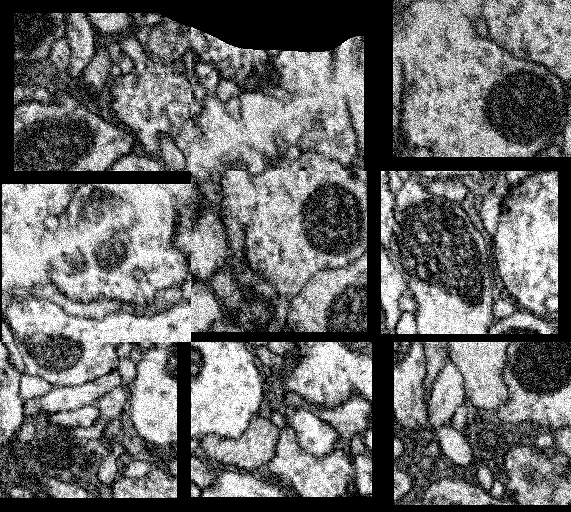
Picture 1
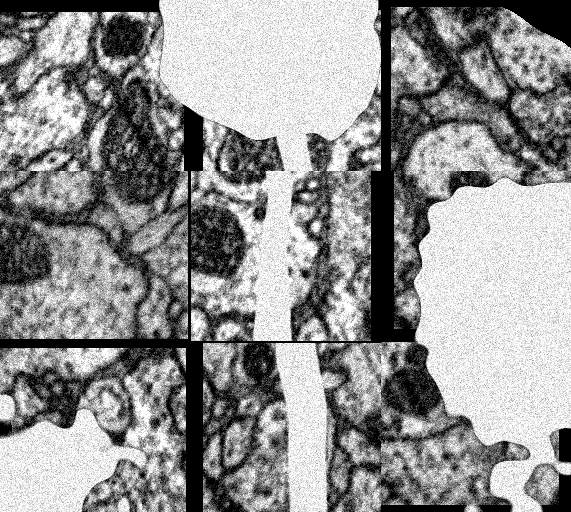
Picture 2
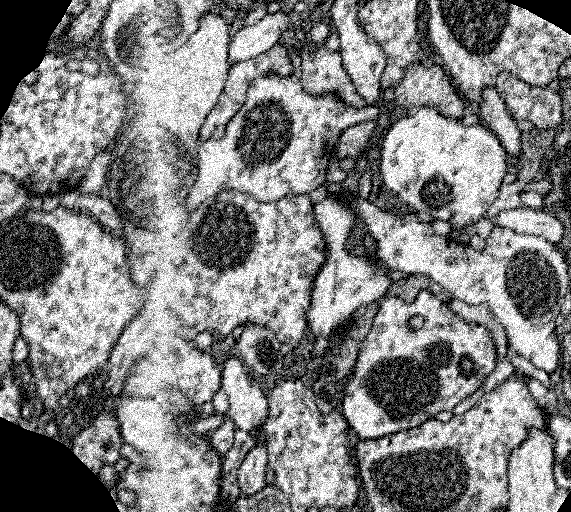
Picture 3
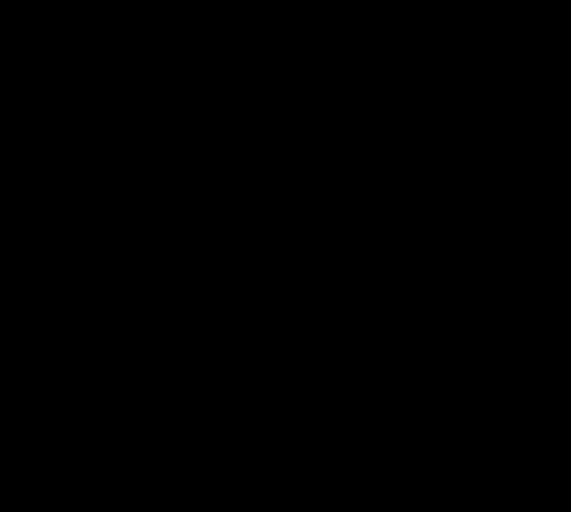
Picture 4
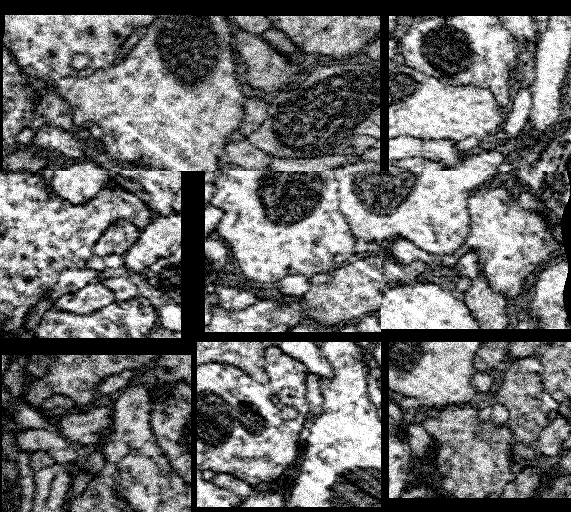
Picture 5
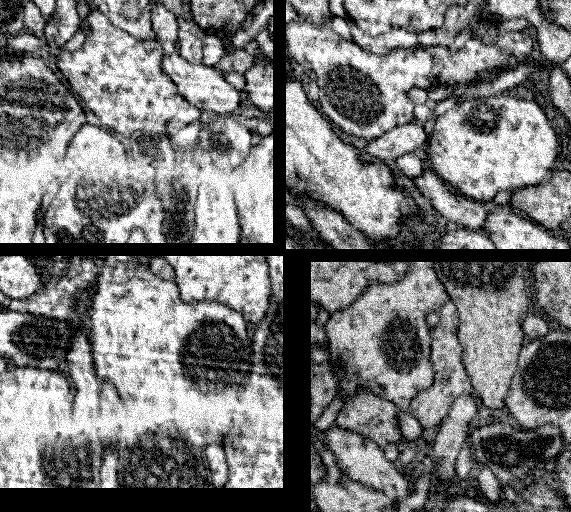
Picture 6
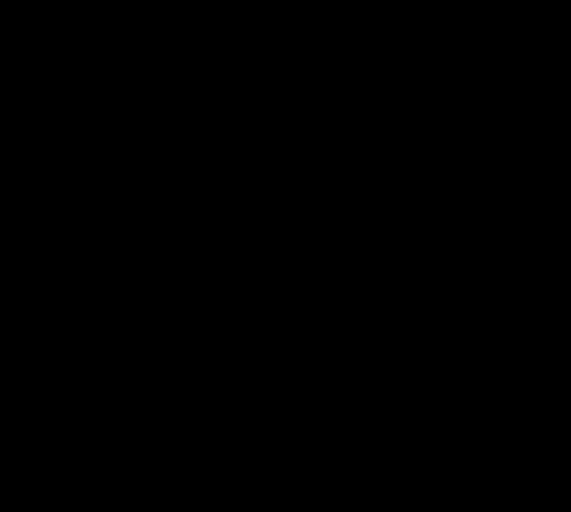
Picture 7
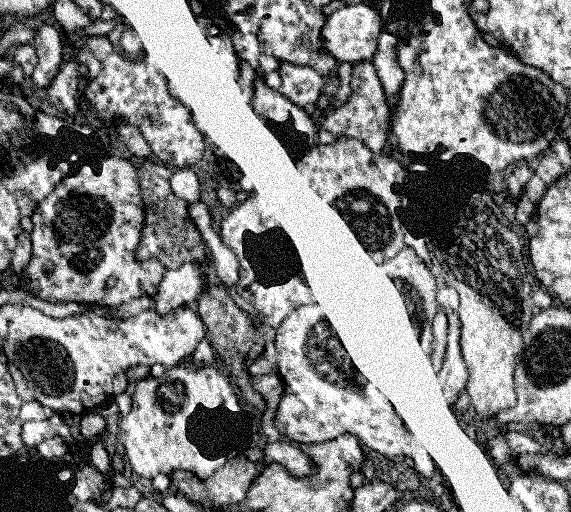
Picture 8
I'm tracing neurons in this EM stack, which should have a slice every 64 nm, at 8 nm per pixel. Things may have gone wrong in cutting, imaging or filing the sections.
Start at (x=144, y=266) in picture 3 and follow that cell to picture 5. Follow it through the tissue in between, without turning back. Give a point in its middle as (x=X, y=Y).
(x=240, y=152)

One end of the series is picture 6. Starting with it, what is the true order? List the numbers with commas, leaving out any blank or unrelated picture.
6, 3, 1, 8, 5, 2

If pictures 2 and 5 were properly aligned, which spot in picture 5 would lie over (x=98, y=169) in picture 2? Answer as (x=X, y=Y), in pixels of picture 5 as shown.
(x=309, y=87)

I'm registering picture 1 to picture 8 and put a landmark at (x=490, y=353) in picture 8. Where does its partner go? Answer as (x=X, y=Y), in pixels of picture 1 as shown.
(x=485, y=359)

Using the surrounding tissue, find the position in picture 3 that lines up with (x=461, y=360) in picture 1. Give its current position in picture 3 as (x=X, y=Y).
(x=217, y=65)

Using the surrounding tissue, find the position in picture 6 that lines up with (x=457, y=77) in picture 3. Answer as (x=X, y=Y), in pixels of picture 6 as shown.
(x=530, y=228)

